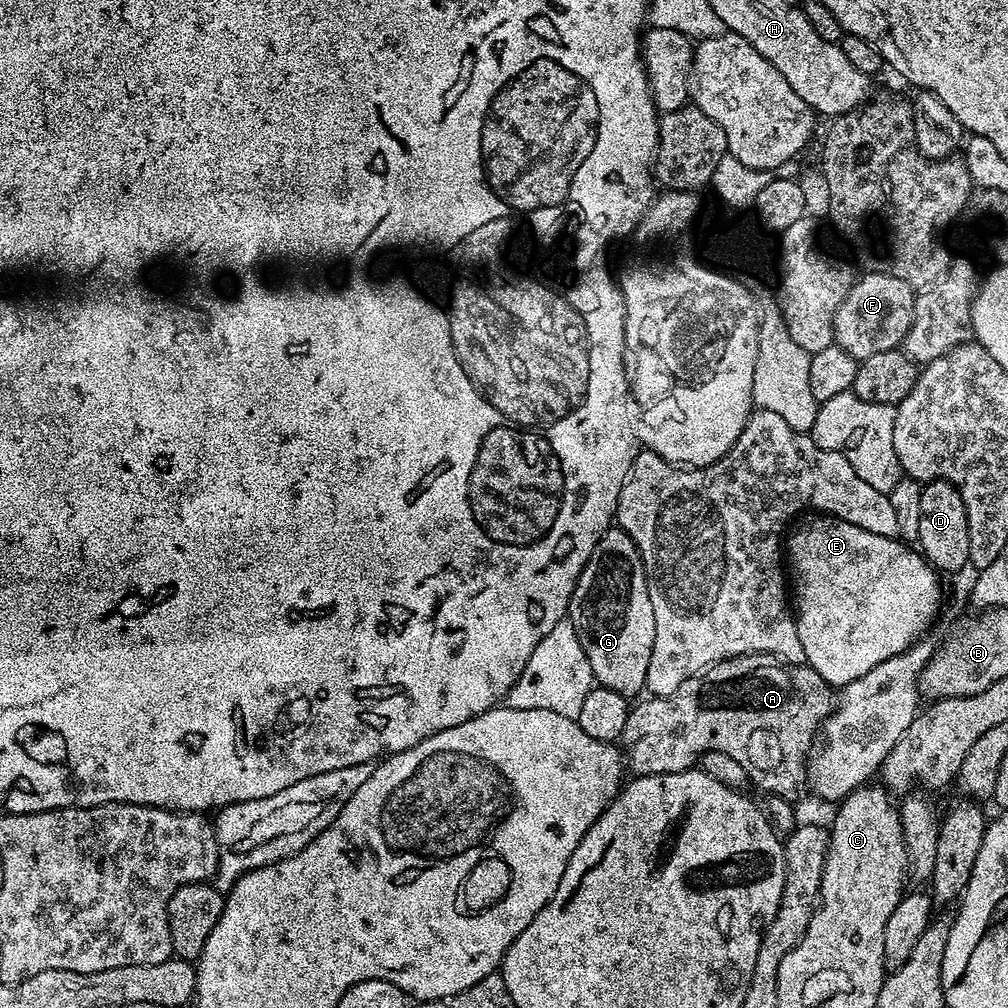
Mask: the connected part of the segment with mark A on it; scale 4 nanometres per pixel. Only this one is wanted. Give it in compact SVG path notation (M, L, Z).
M746 654L723 660L696 676L686 678L686 682L682 682L672 696L647 699L636 702L641 704L631 705L626 726L618 741L629 773L653 776L687 772L705 752L721 752L730 754L730 758L742 766L745 777L751 783L753 780L767 794L788 798L791 792L805 787L810 753L834 707L834 688L807 663L786 664L777 656Z

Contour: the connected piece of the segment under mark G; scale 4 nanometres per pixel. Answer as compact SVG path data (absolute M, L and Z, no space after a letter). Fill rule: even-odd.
M620 527L608 528L602 538L598 538L574 586L574 594L568 603L568 616L582 642L582 650L586 650L593 681L599 687L609 688L623 696L639 697L639 692L643 693L646 688L646 670L650 666L650 650L654 646L654 606L650 606L644 563L634 546L634 538Z

